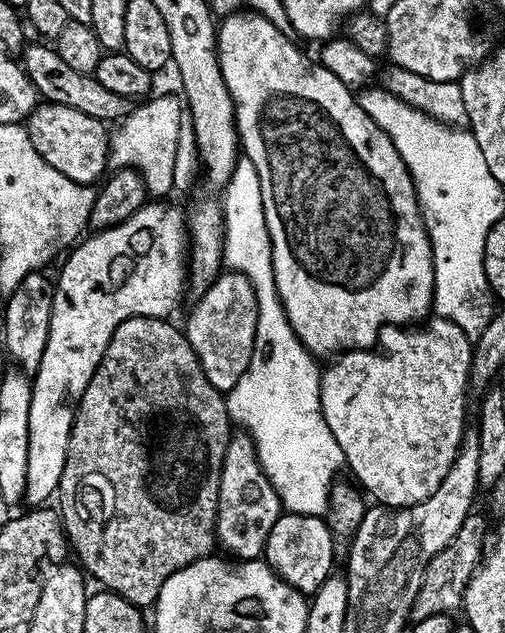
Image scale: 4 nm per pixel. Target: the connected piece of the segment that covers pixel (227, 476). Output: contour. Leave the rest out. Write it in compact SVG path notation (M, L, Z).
M240 431L229 437L226 455L222 463L220 490L218 491L218 515L216 516L216 540L225 545L231 556L246 561L257 560L266 547L270 527L278 523L282 506L270 479L262 471L256 457L256 444L247 433Z

